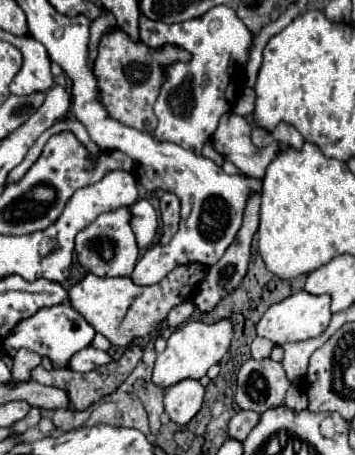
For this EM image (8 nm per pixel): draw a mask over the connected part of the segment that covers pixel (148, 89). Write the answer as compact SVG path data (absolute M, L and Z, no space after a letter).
M122 29L104 35L92 69L98 79L98 101L118 123L152 133L156 129L156 115L152 107L164 79L164 69L174 63L174 59L190 59L190 55L186 55L186 51L174 51L174 47L162 47L162 51L154 51L144 43L134 43Z

